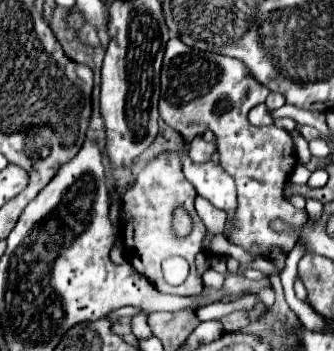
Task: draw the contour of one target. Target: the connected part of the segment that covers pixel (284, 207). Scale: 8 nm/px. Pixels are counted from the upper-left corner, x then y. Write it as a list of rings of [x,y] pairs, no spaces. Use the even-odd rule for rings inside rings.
[[[180,39],[168,41],[162,65],[160,117],[188,143],[206,129],[216,135],[218,151],[224,155],[224,169],[234,177],[238,187],[240,221],[238,231],[234,231],[234,243],[240,247],[258,243],[262,253],[270,245],[278,245],[288,253],[296,245],[308,215],[282,197],[282,189],[296,167],[292,137],[276,126],[271,130],[263,130],[248,123],[248,111],[258,103],[264,103],[268,95],[270,91],[266,87],[250,79],[246,67],[242,67],[242,61],[192,49]],[[276,219],[286,221],[290,225],[290,233],[278,233],[270,229],[270,223]]]

